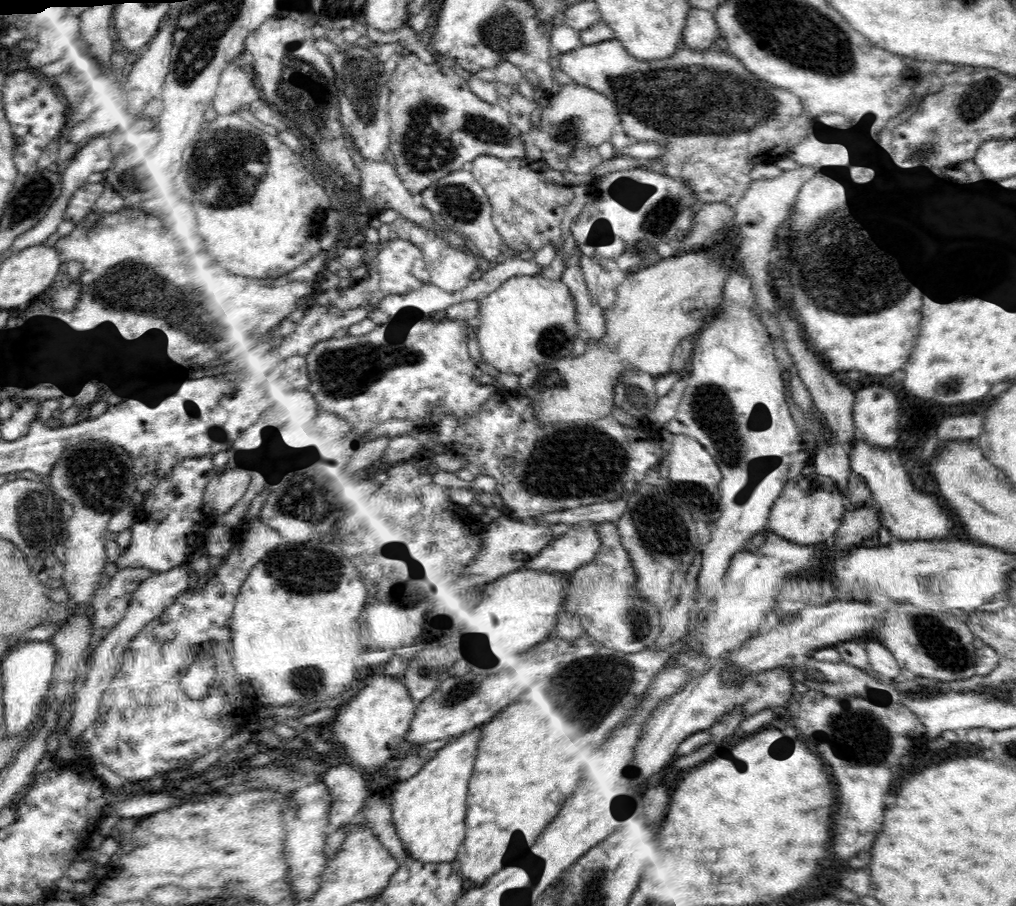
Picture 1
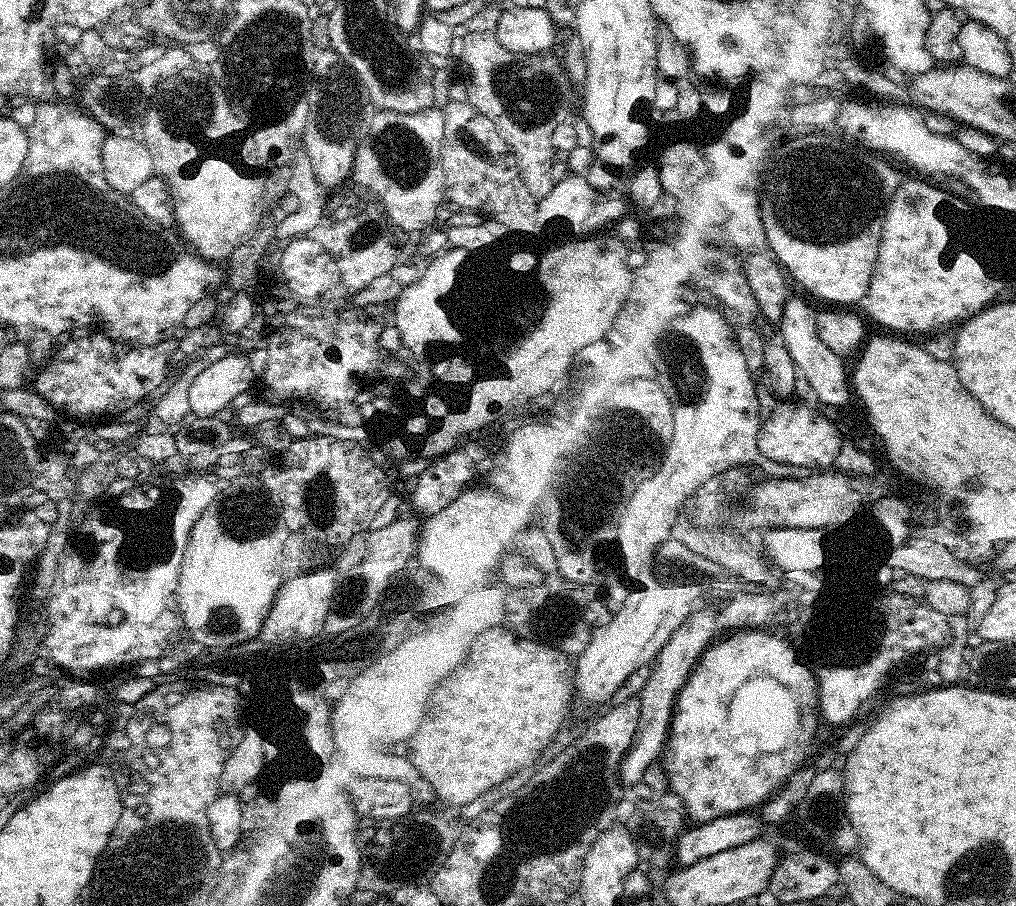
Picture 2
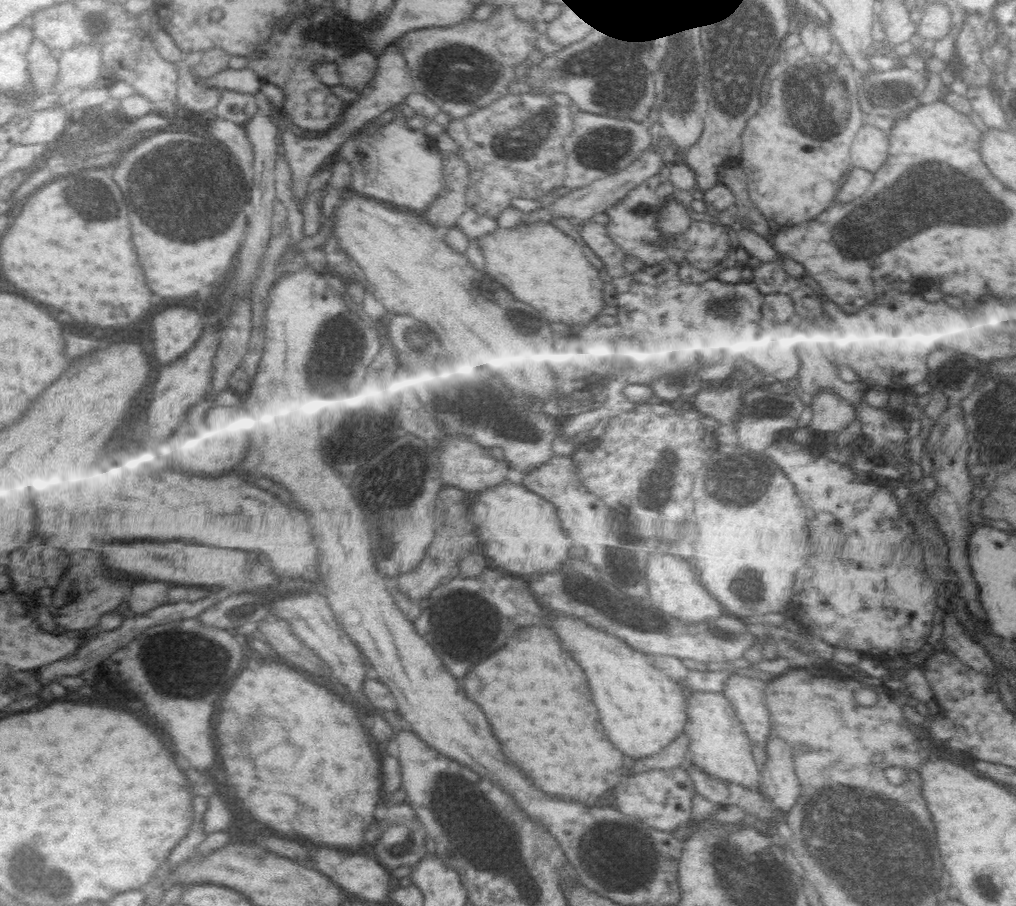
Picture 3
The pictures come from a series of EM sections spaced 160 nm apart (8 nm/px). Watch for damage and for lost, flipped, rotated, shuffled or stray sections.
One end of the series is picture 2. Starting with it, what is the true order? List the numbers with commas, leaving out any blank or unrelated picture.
2, 3, 1

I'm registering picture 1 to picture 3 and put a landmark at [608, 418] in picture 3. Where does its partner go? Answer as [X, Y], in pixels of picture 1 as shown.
[438, 490]

